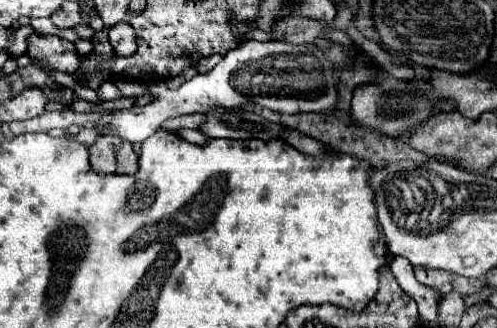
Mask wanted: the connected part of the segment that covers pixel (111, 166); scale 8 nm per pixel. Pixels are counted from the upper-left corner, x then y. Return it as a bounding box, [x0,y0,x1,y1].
[90,137,138,173]

